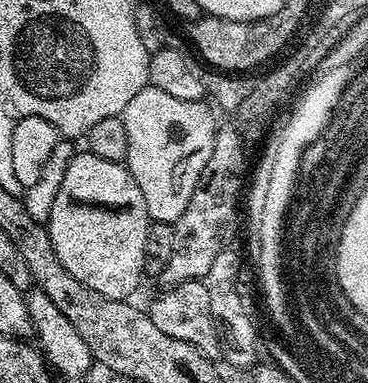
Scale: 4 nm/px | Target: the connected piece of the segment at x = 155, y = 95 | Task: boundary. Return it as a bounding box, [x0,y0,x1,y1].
[122,86,218,224]

